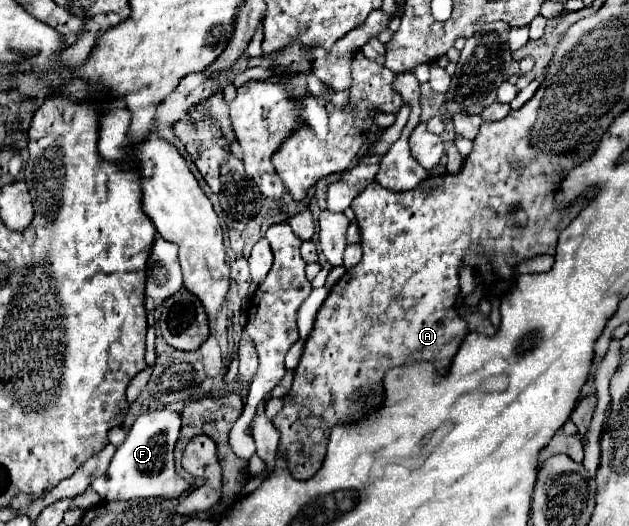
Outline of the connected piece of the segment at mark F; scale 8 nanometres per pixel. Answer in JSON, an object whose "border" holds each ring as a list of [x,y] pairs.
{"border":[[[159,410],[143,414],[129,428],[125,442],[117,448],[109,470],[103,478],[91,482],[93,490],[103,502],[131,500],[131,498],[179,498],[189,484],[175,472],[173,448],[179,438],[181,416],[177,412]]]}

